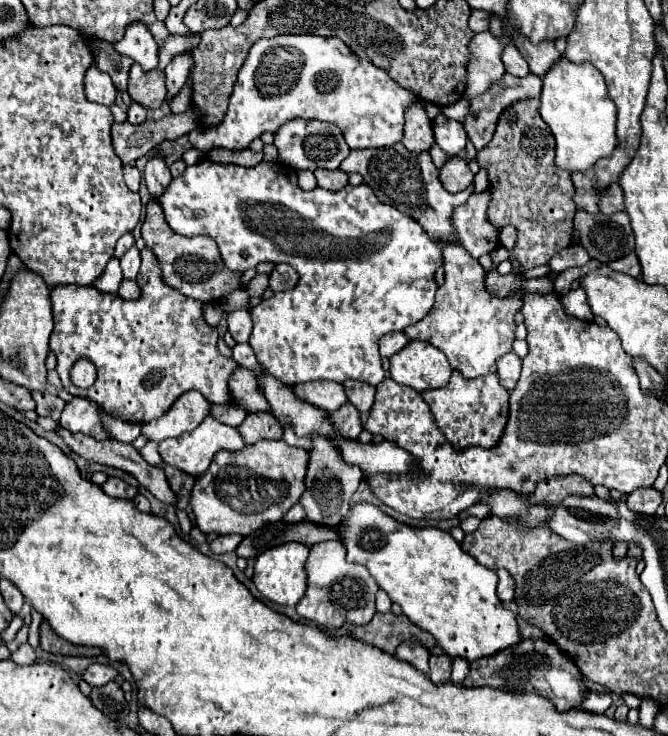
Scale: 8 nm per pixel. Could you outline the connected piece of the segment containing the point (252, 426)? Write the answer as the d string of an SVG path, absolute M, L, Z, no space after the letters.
M247 413L245 421L237 427L237 431L243 435L245 443L257 443L261 439L281 439L283 431L279 423L269 413Z

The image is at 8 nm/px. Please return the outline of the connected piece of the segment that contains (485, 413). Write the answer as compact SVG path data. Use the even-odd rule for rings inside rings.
M453 371L449 383L443 389L429 389L421 393L421 397L427 401L435 425L453 445L453 449L457 451L469 447L493 449L501 441L501 435L509 421L509 391L501 387L497 375L465 379L459 371Z

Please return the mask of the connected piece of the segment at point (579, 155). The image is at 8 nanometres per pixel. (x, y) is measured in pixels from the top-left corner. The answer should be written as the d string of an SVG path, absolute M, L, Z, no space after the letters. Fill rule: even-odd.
M565 57L557 61L557 67L543 77L539 113L557 141L557 167L569 173L589 171L599 159L613 155L617 147L617 107L607 95L603 75L589 63L577 65L569 63Z

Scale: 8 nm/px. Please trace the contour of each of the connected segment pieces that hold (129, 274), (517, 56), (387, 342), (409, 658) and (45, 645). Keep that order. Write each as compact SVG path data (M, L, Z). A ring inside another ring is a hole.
M133 245L123 257L121 257L121 269L123 269L123 277L125 279L137 279L137 273L139 273L139 251L137 247Z
M507 47L505 53L503 53L503 63L505 63L507 71L509 71L511 75L515 75L515 77L525 77L525 75L531 73L531 71L529 71L529 65L527 65L527 61L521 57L521 53L511 51L509 47Z
M395 331L395 333L389 333L385 337L381 337L379 341L379 351L381 351L381 357L391 357L395 355L397 351L401 351L405 345L409 343L409 337L401 331Z
M405 641L397 647L397 659L401 661L407 661L409 665L417 667L419 671L423 671L425 675L429 673L429 651L425 647L421 647L421 643L417 641Z
M47 621L41 623L39 627L39 637L41 637L41 649L49 653L59 653L59 655L83 655L83 657L97 657L103 651L99 647L79 647L73 645L61 637L55 635L55 631L49 627Z

